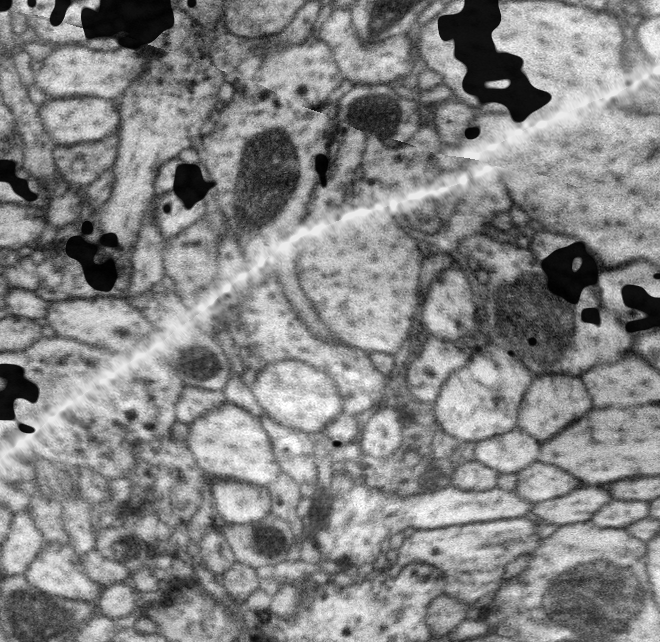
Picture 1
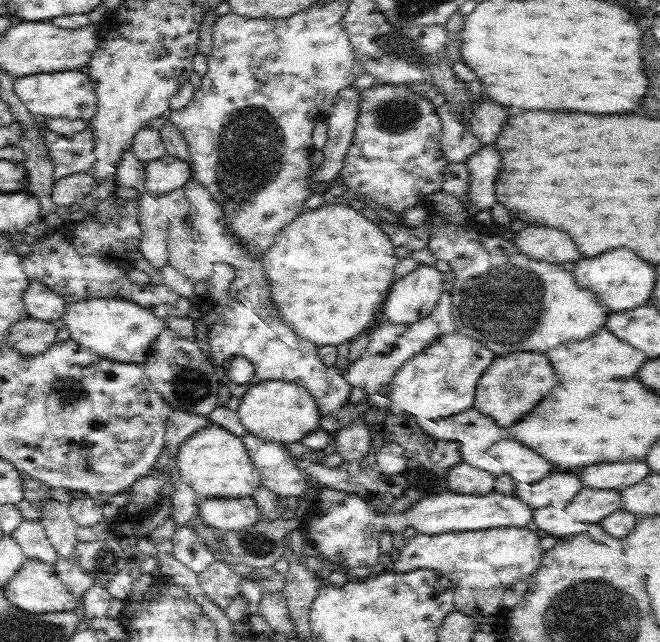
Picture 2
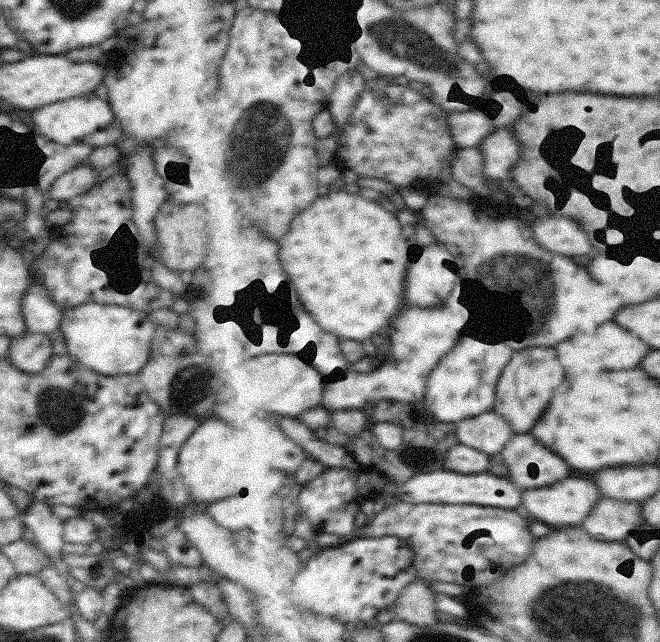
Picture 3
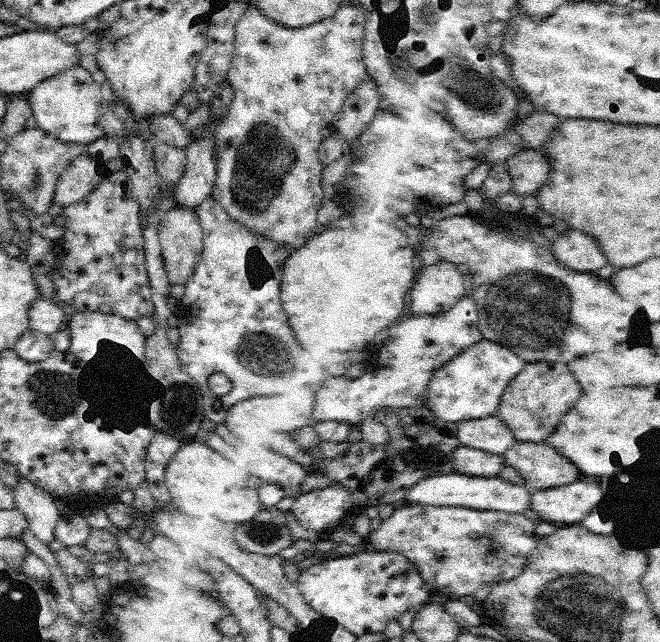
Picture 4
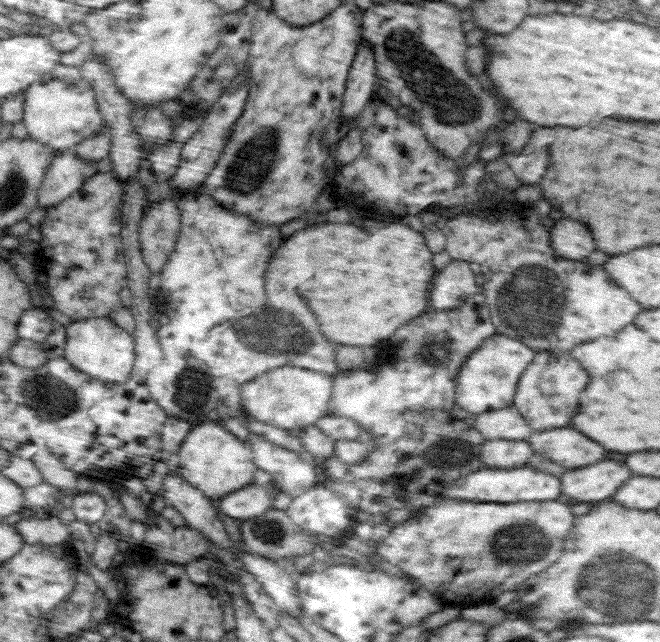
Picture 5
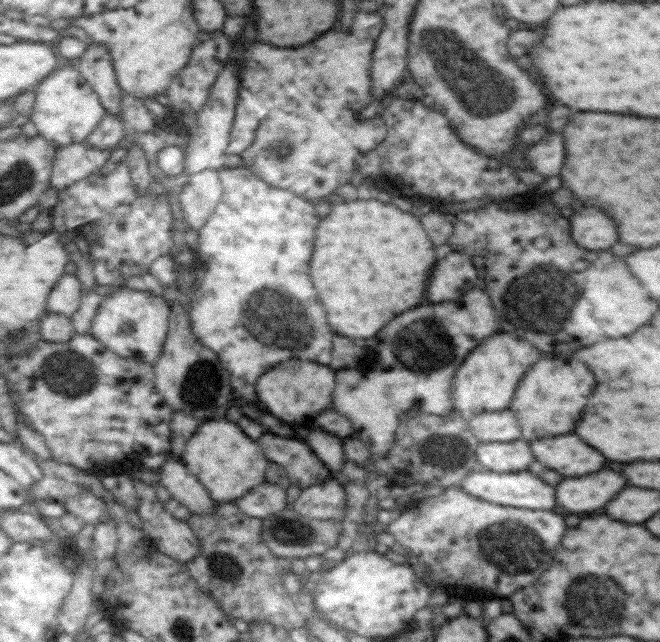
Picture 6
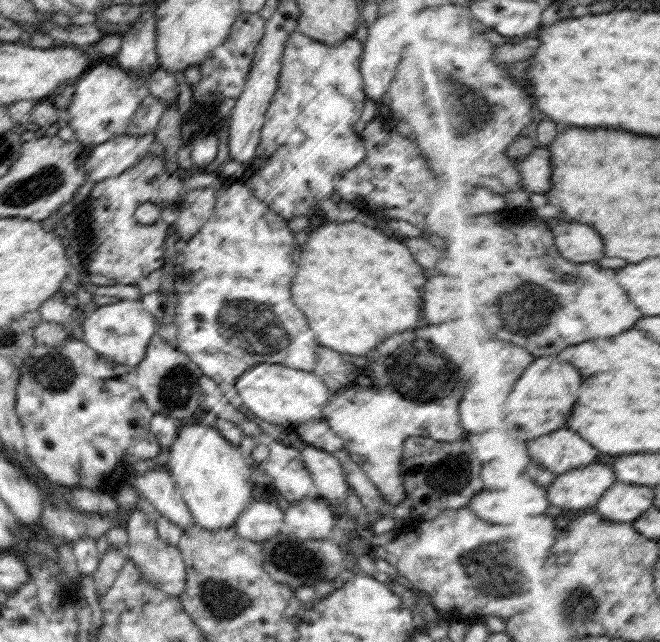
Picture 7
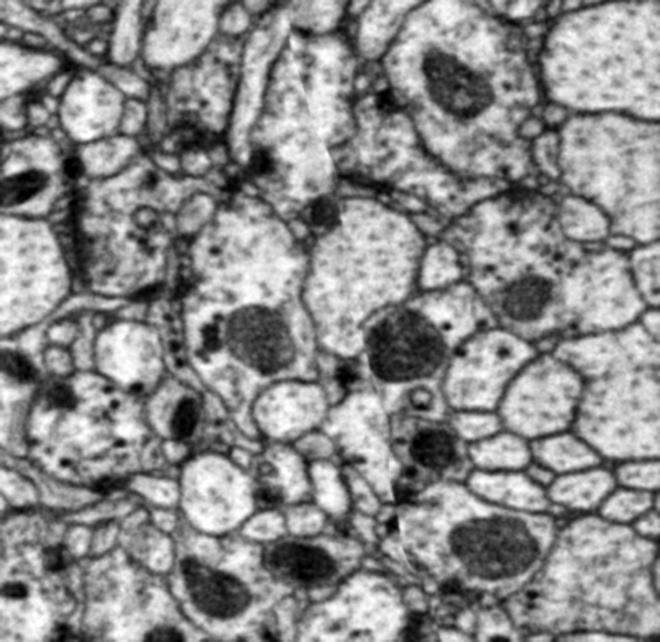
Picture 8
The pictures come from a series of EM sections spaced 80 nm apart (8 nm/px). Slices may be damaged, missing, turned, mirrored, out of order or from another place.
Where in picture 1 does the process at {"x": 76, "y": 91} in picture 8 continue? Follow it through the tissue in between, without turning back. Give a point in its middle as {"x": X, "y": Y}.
{"x": 69, "y": 122}

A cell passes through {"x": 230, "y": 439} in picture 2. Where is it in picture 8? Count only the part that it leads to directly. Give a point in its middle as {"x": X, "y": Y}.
{"x": 216, "y": 494}

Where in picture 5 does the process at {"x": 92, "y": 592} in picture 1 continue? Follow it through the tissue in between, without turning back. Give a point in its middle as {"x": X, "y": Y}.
{"x": 33, "y": 582}

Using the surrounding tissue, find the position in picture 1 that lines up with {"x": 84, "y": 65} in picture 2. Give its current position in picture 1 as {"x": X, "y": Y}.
{"x": 118, "y": 90}

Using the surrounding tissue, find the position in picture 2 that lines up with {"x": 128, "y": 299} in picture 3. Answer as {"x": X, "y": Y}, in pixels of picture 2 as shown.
{"x": 137, "y": 299}

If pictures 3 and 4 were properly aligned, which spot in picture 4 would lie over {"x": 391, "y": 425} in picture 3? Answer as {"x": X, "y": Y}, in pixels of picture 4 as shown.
{"x": 384, "y": 427}

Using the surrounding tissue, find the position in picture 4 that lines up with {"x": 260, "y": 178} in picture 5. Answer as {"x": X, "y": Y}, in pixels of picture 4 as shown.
{"x": 269, "y": 185}

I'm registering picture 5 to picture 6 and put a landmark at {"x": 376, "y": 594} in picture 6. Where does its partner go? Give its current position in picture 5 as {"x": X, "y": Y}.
{"x": 359, "y": 606}

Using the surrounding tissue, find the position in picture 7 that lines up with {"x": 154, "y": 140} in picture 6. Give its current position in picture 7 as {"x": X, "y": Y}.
{"x": 187, "y": 130}

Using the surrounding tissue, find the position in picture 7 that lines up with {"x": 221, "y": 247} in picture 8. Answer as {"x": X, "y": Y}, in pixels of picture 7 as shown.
{"x": 218, "y": 244}

